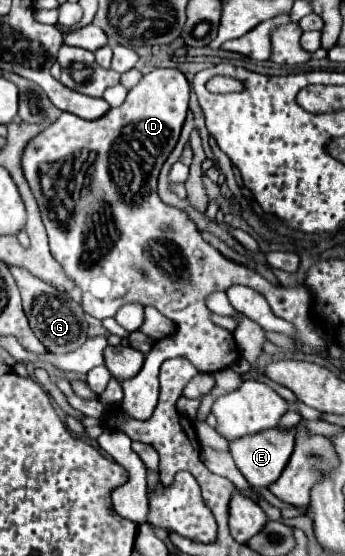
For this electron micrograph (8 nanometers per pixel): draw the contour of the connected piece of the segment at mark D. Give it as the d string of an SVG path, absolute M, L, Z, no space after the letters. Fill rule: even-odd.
M155 69L143 75L143 79L129 91L123 105L111 109L97 121L85 121L81 117L75 117L73 113L61 113L57 121L53 121L47 129L33 137L33 141L29 141L21 157L21 169L39 205L49 235L51 253L57 259L57 263L61 263L67 277L73 283L77 283L83 291L81 307L85 309L85 313L89 313L95 319L105 319L115 317L119 307L123 307L125 303L141 303L145 307L153 305L177 325L177 331L173 335L155 341L153 349L145 356L141 371L133 379L121 383L123 401L119 409L125 415L141 421L149 419L157 405L159 384L156 382L156 375L163 361L173 357L187 357L201 373L215 373L225 367L231 367L233 361L239 359L233 335L213 325L209 319L211 311L205 307L205 297L209 293L227 291L227 287L231 287L233 283L257 289L267 299L271 311L277 317L293 323L293 327L297 329L295 341L301 345L301 353L315 355L323 351L323 339L315 333L311 319L307 315L311 309L311 295L303 285L273 285L267 279L263 279L257 271L233 263L201 237L201 231L197 229L195 221L189 219L185 211L165 205L159 199L159 171L179 141L181 127L187 115L189 91L191 85L187 85L187 79L179 69ZM163 223L169 223L173 231L161 231L159 225Z

